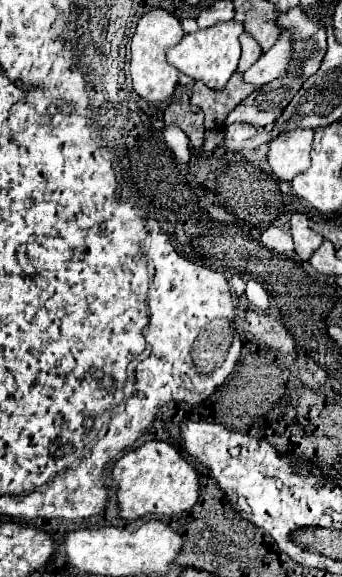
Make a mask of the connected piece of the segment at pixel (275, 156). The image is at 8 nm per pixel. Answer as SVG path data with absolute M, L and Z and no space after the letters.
M290 130L282 132L270 140L268 164L274 176L280 180L294 180L298 174L306 171L311 164L314 130Z

